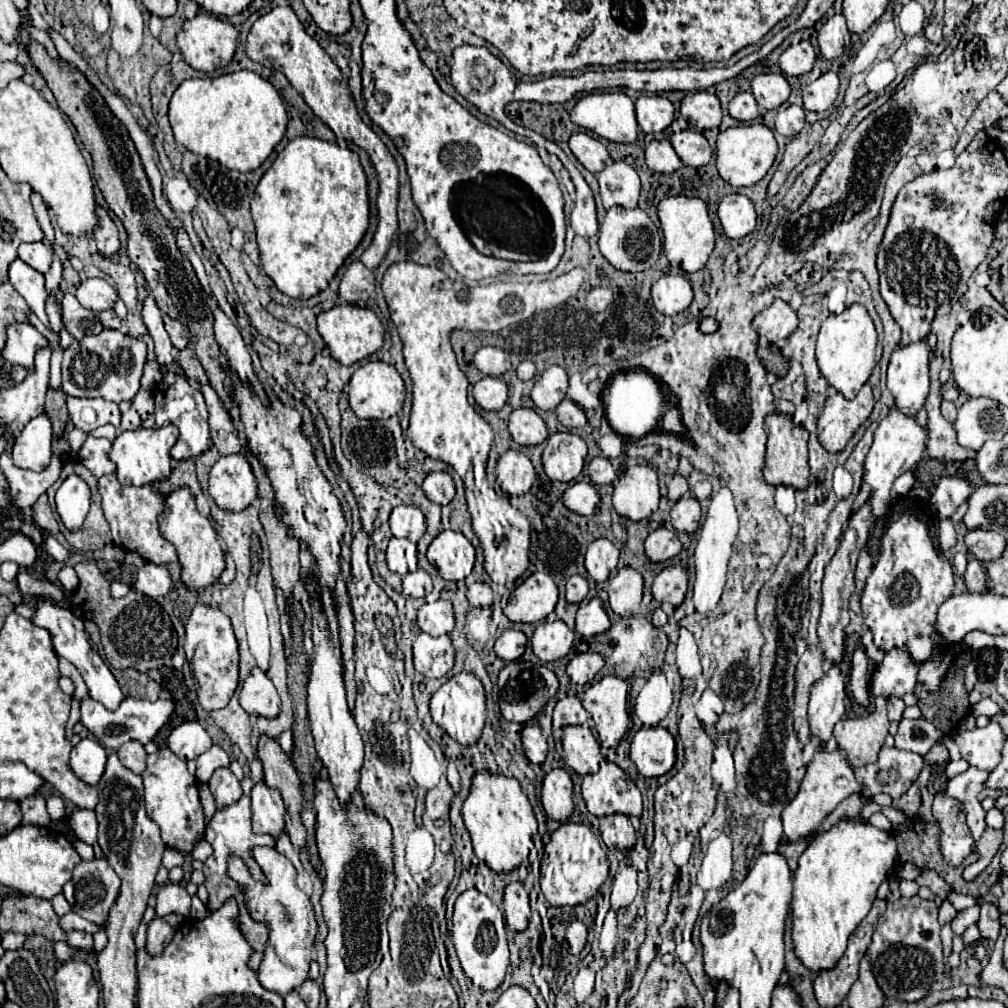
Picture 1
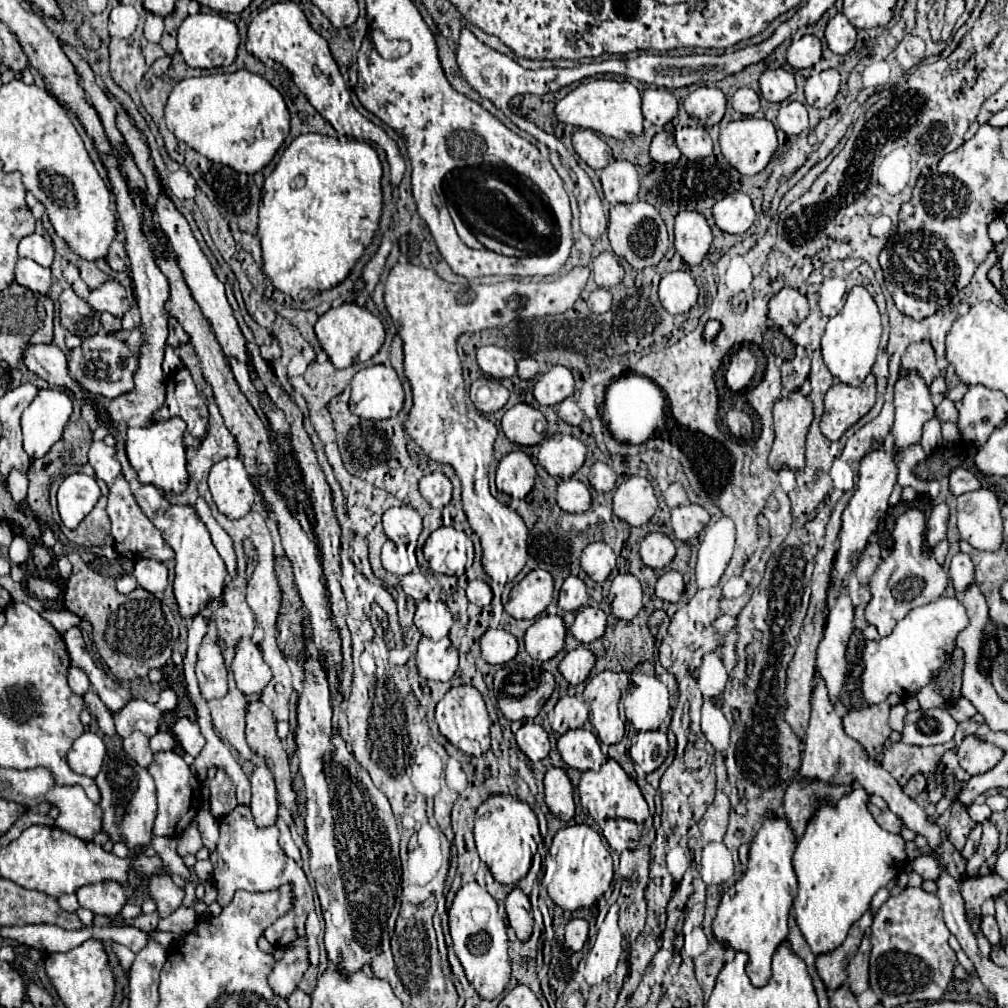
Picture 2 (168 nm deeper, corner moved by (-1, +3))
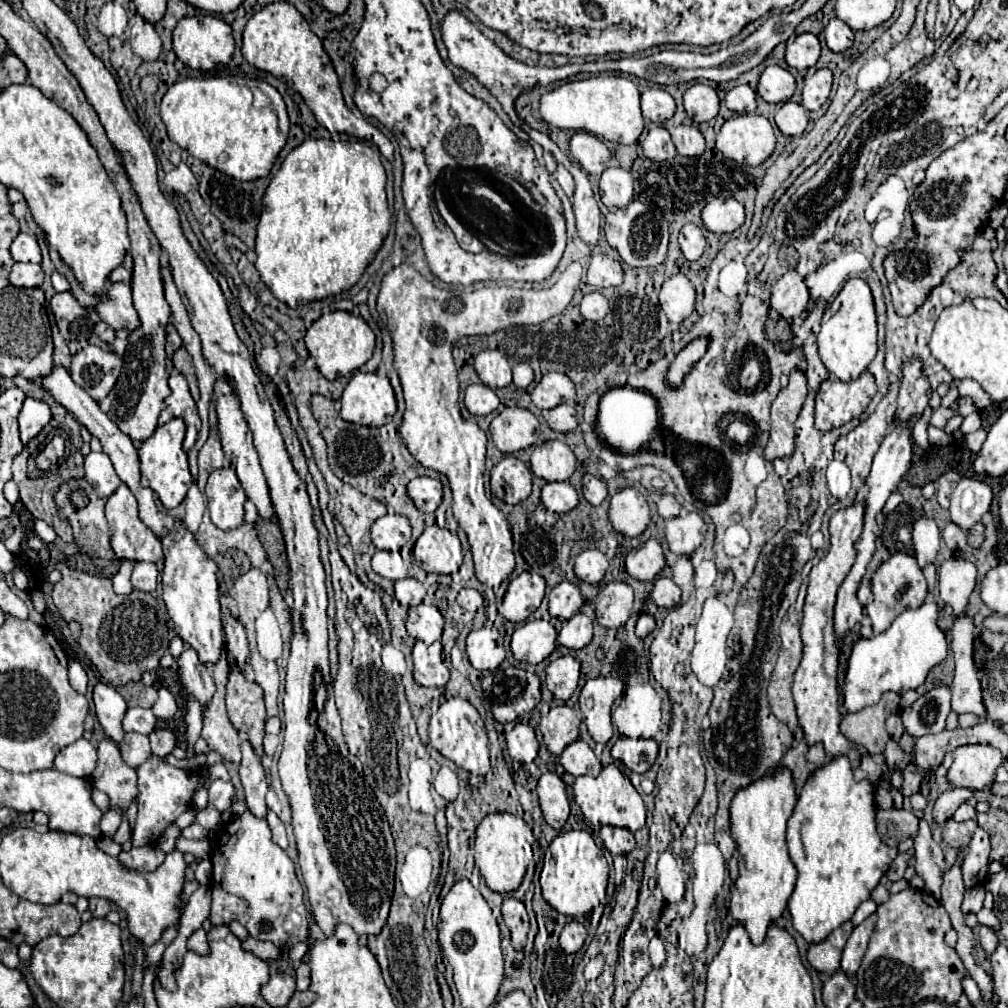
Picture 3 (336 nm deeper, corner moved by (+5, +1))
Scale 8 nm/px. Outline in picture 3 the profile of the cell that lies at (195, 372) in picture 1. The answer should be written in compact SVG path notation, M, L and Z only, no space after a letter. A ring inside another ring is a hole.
M178 348L172 356L172 362L174 362L174 368L180 370L186 380L188 380L188 386L190 386L190 392L192 392L192 398L198 400L198 384L196 384L196 374L194 374L194 364L192 364L192 356L186 352L186 348Z

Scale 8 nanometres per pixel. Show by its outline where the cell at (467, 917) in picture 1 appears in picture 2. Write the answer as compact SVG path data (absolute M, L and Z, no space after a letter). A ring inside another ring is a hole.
M468 882L458 890L448 910L448 924L450 924L454 952L462 962L464 974L472 984L472 988L484 1000L498 998L510 982L510 958L508 958L506 924L498 916L496 900L476 882Z

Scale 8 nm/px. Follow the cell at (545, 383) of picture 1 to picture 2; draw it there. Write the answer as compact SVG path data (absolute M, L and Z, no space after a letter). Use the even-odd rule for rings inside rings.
M552 366L534 386L534 398L540 406L556 406L574 394L572 372L564 366Z

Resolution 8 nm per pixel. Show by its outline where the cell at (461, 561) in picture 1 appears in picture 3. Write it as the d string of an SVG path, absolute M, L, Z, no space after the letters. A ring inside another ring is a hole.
M428 526L414 546L416 564L430 574L452 574L462 564L462 546L456 534L440 526Z

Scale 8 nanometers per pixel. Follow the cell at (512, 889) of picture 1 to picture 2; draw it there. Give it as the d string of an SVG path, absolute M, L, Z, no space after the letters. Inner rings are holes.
M514 888L508 894L508 898L506 898L506 914L508 914L508 922L514 928L518 940L526 942L532 936L534 918L532 918L530 900L520 888Z

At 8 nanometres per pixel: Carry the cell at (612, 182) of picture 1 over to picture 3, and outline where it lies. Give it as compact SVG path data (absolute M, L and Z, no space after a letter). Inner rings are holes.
M606 168L598 186L600 198L608 210L622 208L632 200L632 174L624 168Z

